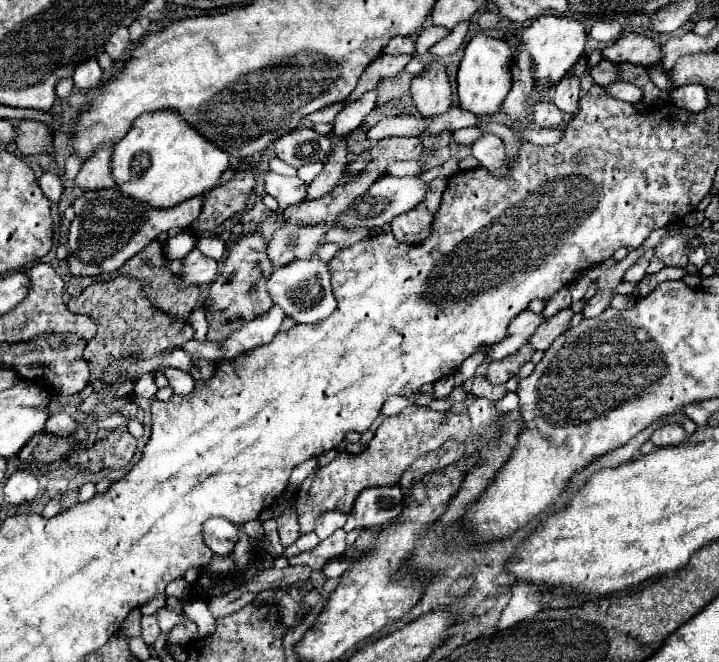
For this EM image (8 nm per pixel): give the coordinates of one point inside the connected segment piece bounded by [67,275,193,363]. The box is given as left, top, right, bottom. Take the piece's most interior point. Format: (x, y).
(128, 325)

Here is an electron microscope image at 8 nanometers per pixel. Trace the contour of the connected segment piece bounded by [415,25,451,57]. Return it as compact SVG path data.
M429 25L427 29L423 29L423 33L419 35L419 39L417 39L417 43L415 43L415 49L417 49L417 53L421 55L421 57L425 57L425 53L437 43L437 41L441 41L443 37L447 37L451 31L447 31L445 27L433 27L433 25Z

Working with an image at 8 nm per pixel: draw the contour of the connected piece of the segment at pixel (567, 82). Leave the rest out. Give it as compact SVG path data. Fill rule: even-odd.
M565 75L557 85L555 85L555 99L553 103L567 115L577 113L579 105L579 79L575 75Z

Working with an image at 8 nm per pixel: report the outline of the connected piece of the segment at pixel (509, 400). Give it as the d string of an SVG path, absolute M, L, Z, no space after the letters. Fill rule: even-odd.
M505 393L501 399L495 401L495 409L503 411L503 413L517 409L517 405L519 405L519 397L517 397L517 393Z

